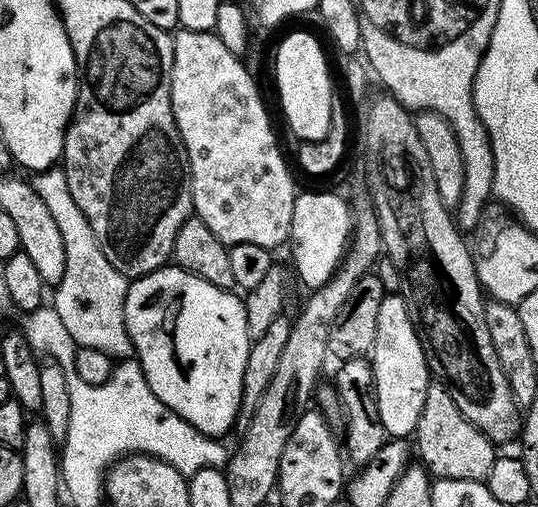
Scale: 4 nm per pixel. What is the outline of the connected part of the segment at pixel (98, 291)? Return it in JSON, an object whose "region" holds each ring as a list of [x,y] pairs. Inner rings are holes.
{"region":[[[63,169],[39,171],[31,183],[50,216],[54,216],[66,248],[66,272],[62,272],[62,280],[54,286],[54,308],[62,324],[66,324],[66,332],[70,332],[77,346],[98,348],[98,352],[106,352],[113,360],[131,359],[134,351],[124,319],[129,279],[120,274],[110,260],[106,260],[106,252],[102,252],[94,228],[90,228],[78,204],[74,204],[74,196],[70,196],[70,184],[66,184]]]}

